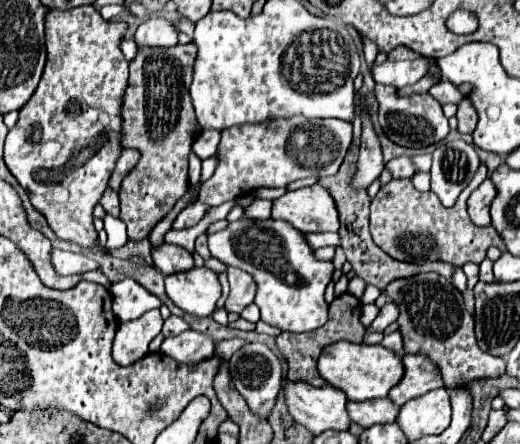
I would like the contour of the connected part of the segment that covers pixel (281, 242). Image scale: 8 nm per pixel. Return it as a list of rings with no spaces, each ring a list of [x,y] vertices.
[[[236,220],[230,222],[224,230],[208,236],[208,248],[214,258],[224,262],[226,266],[236,266],[248,272],[256,280],[256,298],[254,304],[262,312],[262,320],[266,324],[272,324],[280,330],[288,332],[310,332],[326,324],[328,320],[328,304],[324,302],[324,290],[332,280],[334,264],[318,260],[314,256],[314,250],[308,246],[306,236],[296,230],[290,222],[284,220]]]

